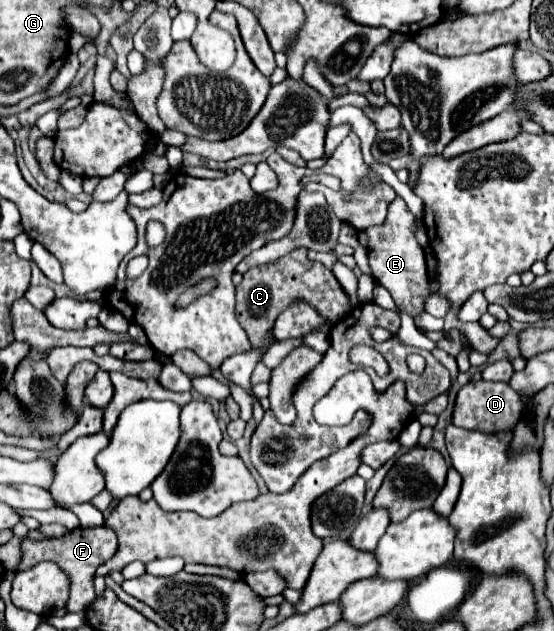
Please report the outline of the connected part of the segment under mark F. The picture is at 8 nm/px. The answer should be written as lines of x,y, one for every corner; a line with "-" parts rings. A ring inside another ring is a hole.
108,525
92,527
92,529
78,527
74,531
68,531
60,539
32,541
30,537
24,537
20,549
22,549
22,561
16,567
16,571
32,569
40,561
54,561
54,563
58,563
70,575
70,593
66,608
69,612
82,611
84,613
88,609
88,603
92,603
96,597
94,595
94,583
92,583
94,581
94,571
116,553
118,537
116,537
116,533

